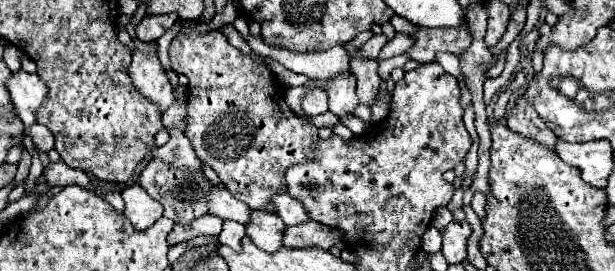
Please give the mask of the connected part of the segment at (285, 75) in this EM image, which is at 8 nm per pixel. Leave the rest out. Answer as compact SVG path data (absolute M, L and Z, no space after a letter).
M266 58L266 62L272 66L272 70L276 72L276 76L278 76L278 80L284 84L284 86L304 86L306 82L316 82L316 78L308 78L308 76L304 76L304 74L296 74L296 72L292 72L292 70L288 70L288 68L284 68L282 64L278 64L278 62L272 62L272 60L268 60Z

